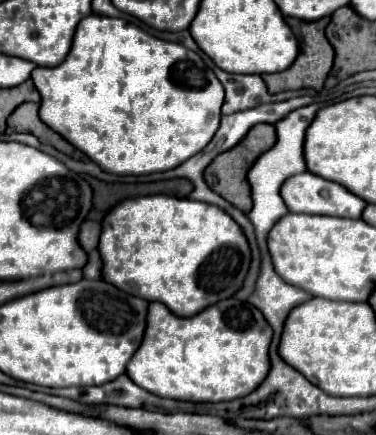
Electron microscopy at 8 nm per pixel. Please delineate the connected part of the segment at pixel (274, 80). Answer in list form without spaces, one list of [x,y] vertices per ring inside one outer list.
[[[288,18],[292,30],[298,34],[300,38],[300,52],[298,58],[294,60],[294,64],[284,70],[284,72],[276,72],[276,74],[264,74],[264,82],[268,86],[268,92],[276,94],[276,92],[284,92],[284,90],[300,90],[300,88],[314,88],[314,90],[322,90],[324,80],[332,68],[332,60],[334,60],[334,50],[330,46],[330,42],[324,36],[324,28],[328,24],[328,18],[322,18],[318,22],[300,22],[294,18]]]

